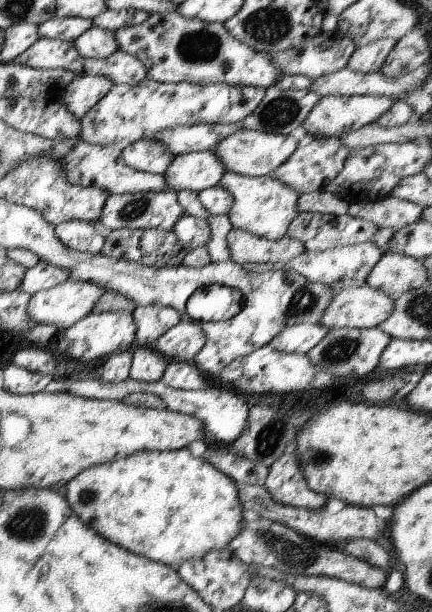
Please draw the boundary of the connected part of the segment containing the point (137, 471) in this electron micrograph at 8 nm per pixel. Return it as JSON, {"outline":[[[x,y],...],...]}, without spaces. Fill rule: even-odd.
{"outline":[[[187,448],[171,452],[135,452],[133,456],[99,464],[79,472],[65,486],[65,500],[83,524],[99,536],[115,543],[131,554],[160,562],[176,571],[187,560],[223,550],[241,532],[241,502],[237,498],[235,480],[211,466],[203,458],[194,458]]]}

